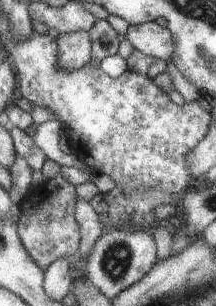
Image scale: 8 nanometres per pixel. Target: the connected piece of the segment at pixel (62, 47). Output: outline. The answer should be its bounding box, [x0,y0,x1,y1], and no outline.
[57,31,91,71]

